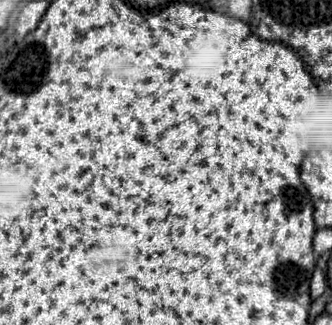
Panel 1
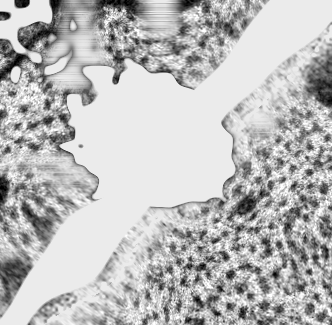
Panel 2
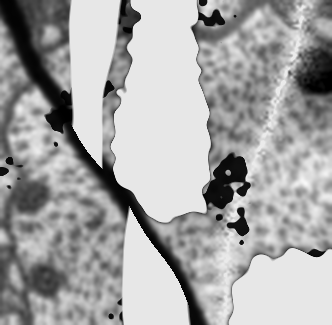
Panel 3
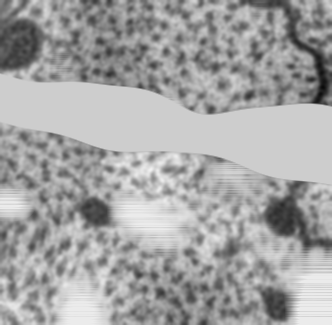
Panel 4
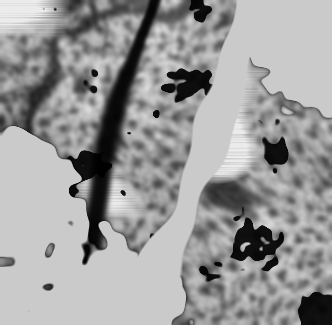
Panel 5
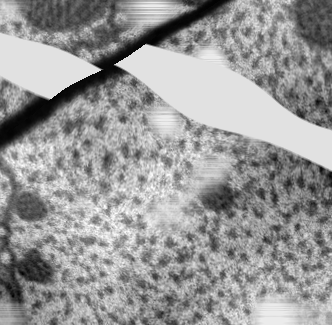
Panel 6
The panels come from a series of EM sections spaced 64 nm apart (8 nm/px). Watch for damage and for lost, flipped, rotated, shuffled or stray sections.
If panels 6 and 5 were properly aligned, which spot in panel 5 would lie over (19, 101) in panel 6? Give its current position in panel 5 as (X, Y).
(18, 44)

